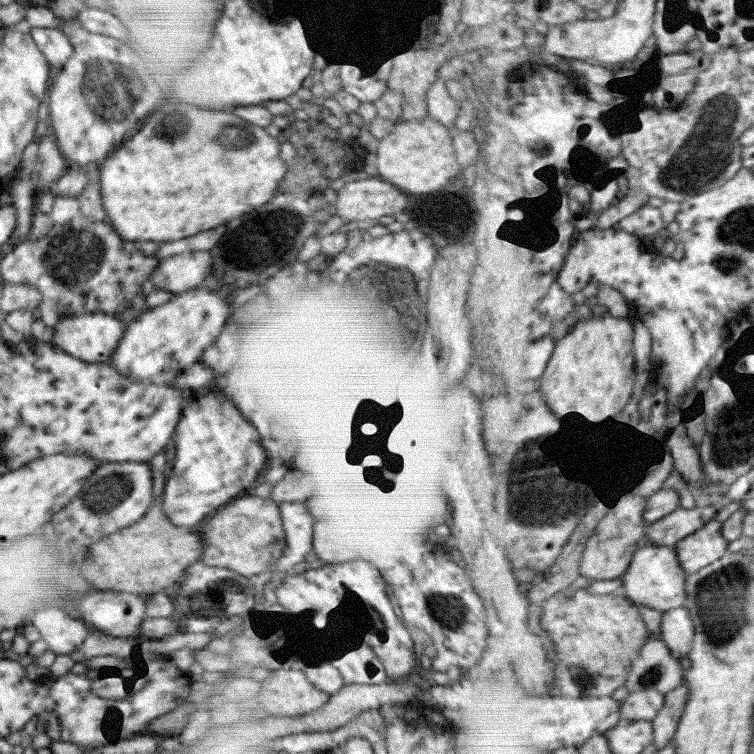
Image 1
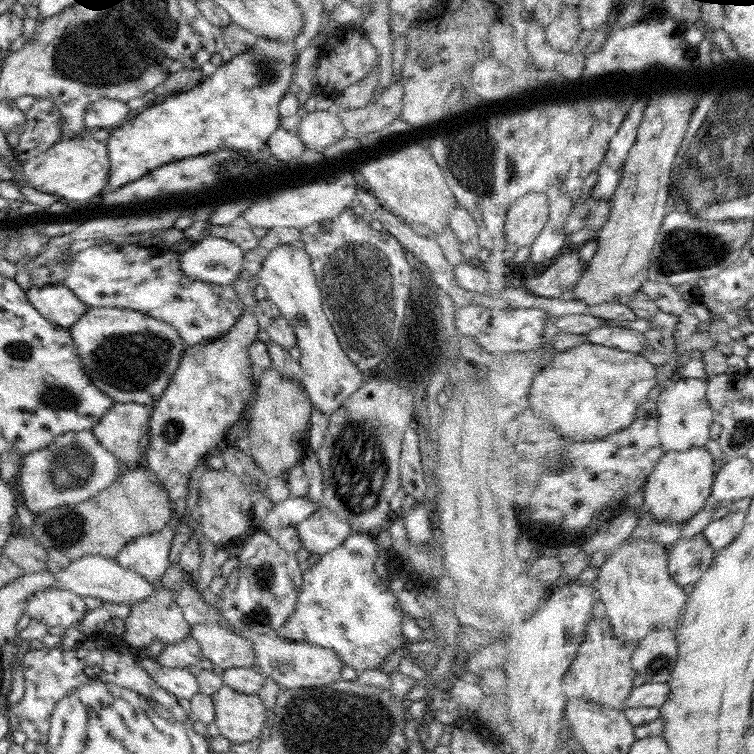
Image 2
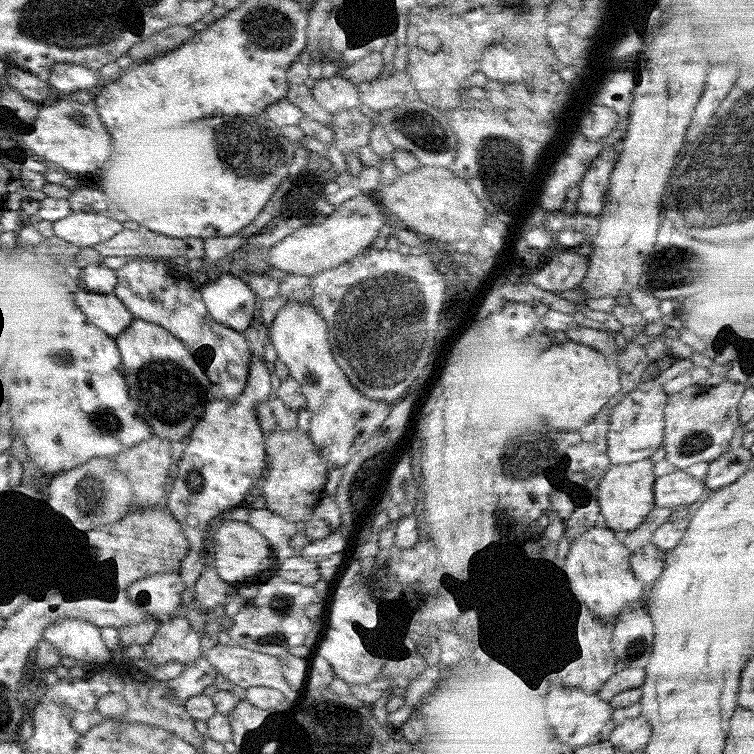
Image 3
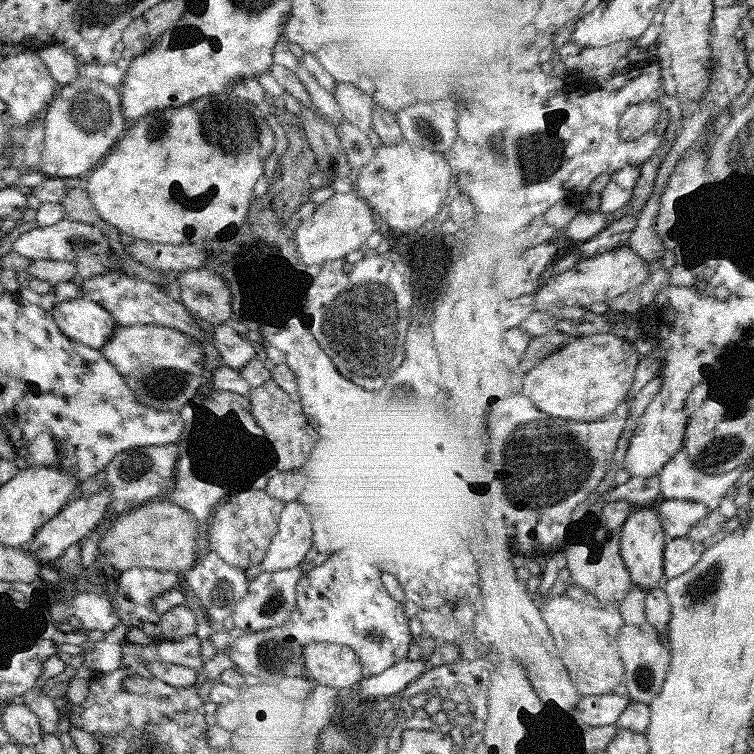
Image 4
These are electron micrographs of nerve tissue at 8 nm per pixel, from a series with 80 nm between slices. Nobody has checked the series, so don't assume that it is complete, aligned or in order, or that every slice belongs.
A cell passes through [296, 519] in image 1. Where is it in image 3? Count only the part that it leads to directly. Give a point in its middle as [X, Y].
[296, 569]

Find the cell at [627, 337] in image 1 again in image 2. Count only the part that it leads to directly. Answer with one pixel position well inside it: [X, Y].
[588, 395]

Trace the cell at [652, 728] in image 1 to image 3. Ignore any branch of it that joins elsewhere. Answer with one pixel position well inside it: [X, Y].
[636, 734]

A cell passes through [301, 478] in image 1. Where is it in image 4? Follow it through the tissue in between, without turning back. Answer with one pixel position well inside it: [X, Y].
[287, 487]

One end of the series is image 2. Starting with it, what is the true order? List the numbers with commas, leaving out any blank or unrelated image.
2, 3, 4, 1

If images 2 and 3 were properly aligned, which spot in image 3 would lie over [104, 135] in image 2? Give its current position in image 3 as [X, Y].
[81, 102]

